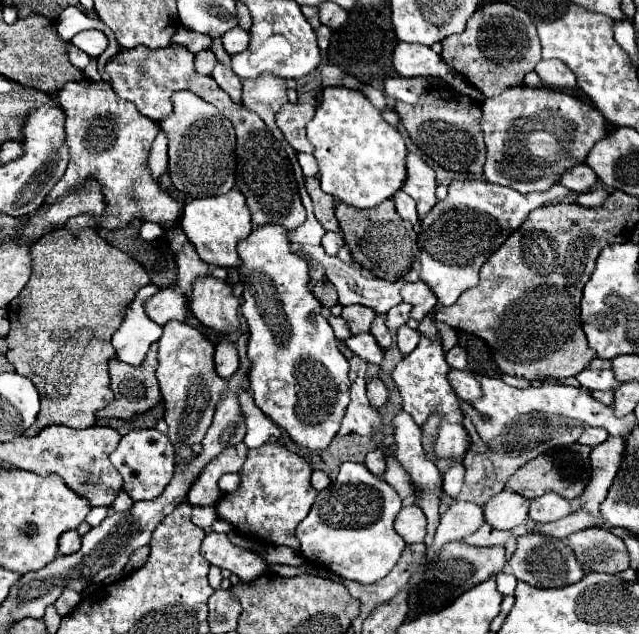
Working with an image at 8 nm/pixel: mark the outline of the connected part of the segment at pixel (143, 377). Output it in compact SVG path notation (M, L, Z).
M157 343L151 345L141 367L131 367L131 365L119 361L119 359L113 359L109 363L109 373L111 373L111 389L115 391L115 399L105 409L101 409L97 413L97 417L131 419L139 413L145 413L153 405L157 405L161 401L161 391L159 391L159 383L157 383L157 377L155 377L155 369L157 369Z

